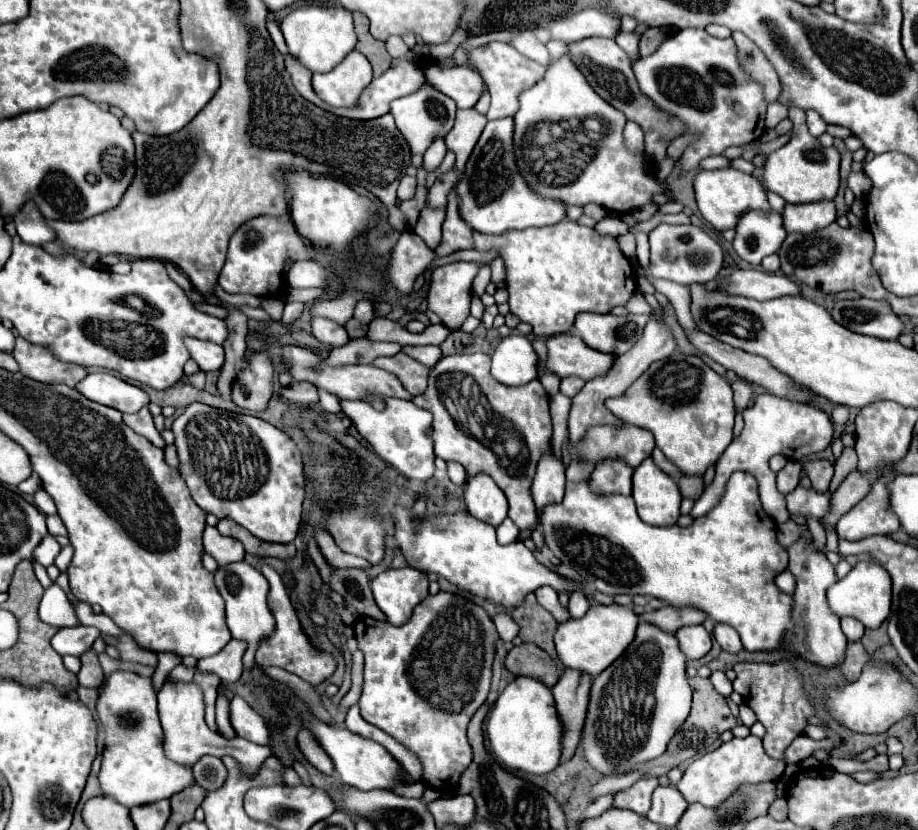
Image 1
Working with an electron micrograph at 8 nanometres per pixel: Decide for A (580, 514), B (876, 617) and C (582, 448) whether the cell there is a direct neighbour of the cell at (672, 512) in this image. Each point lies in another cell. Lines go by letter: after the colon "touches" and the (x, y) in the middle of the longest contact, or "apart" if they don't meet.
A: touches (647, 522)
B: apart
C: touches (642, 461)

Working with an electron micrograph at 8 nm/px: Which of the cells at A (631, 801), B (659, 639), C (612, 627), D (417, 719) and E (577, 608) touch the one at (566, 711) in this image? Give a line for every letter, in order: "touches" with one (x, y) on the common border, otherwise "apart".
A: apart
B: touches (586, 711)
C: touches (581, 670)
D: apart
E: apart

